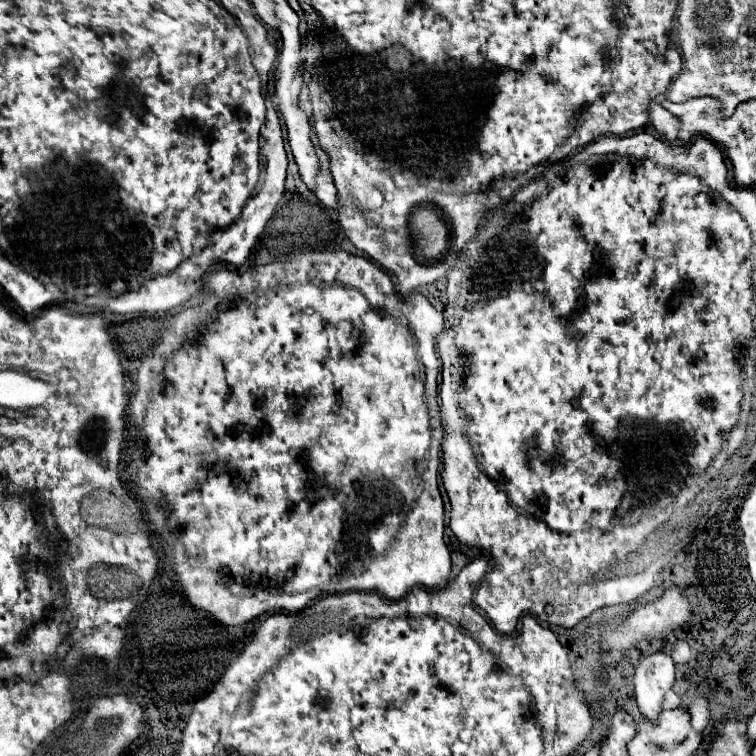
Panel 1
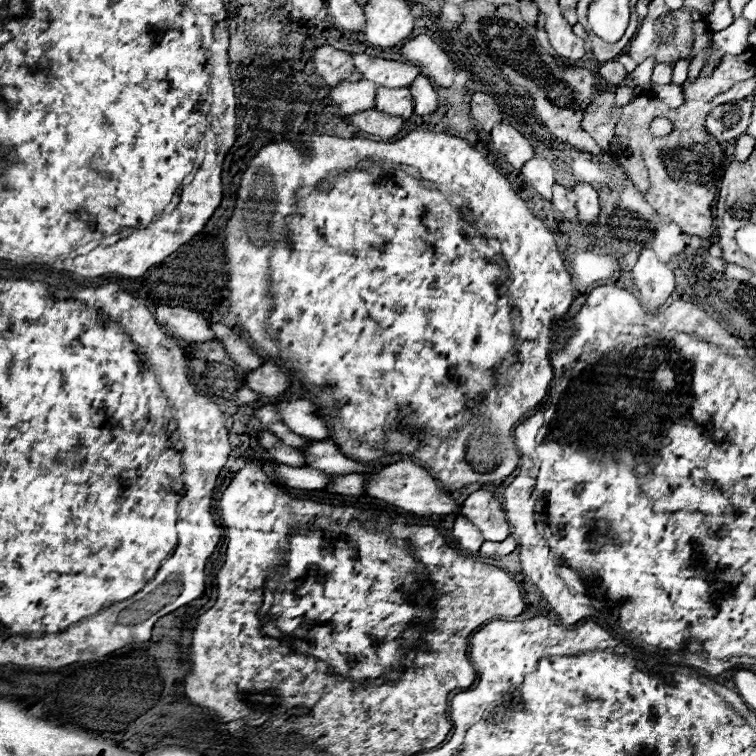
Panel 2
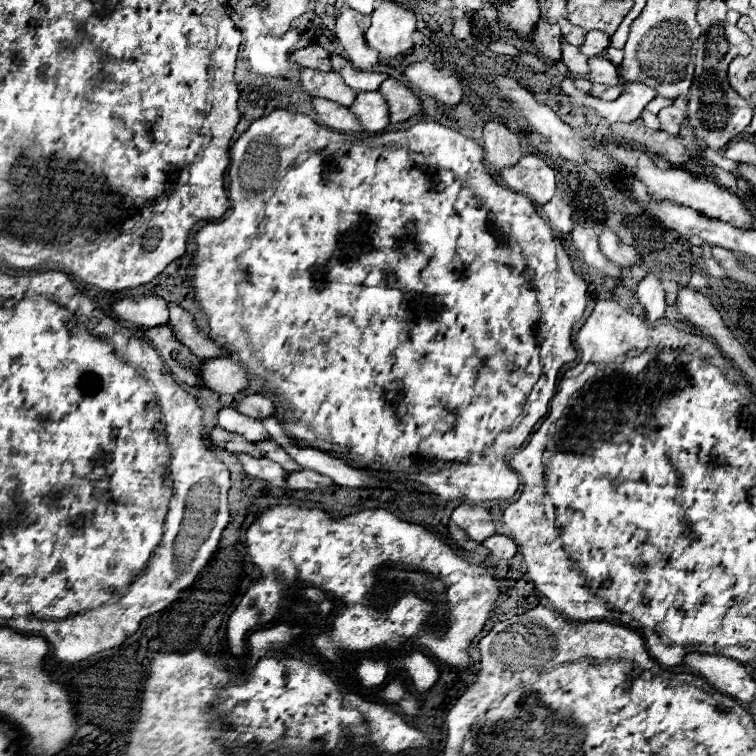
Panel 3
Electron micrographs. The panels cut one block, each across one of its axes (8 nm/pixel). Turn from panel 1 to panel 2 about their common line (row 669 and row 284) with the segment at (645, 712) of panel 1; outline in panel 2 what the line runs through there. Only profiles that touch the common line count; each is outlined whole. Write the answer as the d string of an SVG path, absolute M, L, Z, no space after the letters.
M642 248L634 266L634 284L638 286L640 304L648 312L656 312L658 306L674 292L674 272L668 264L660 262L652 248Z

